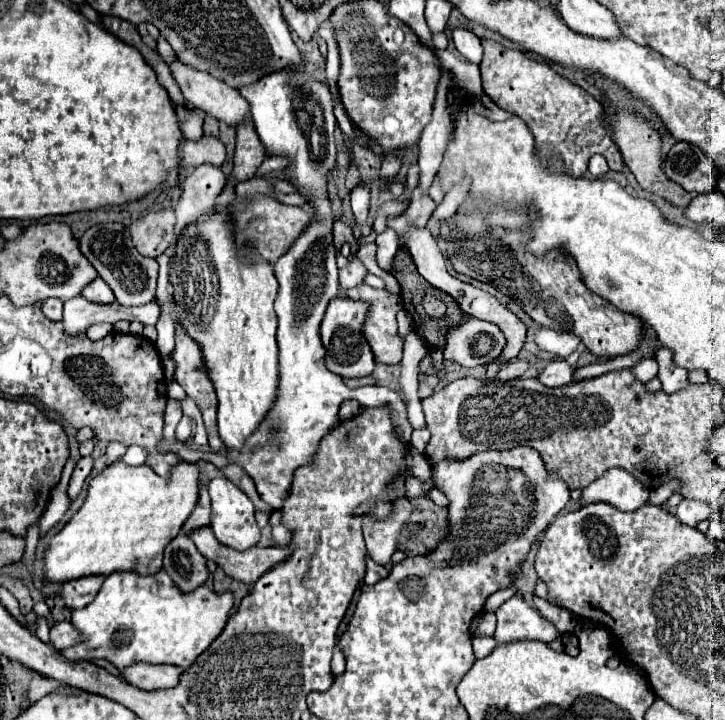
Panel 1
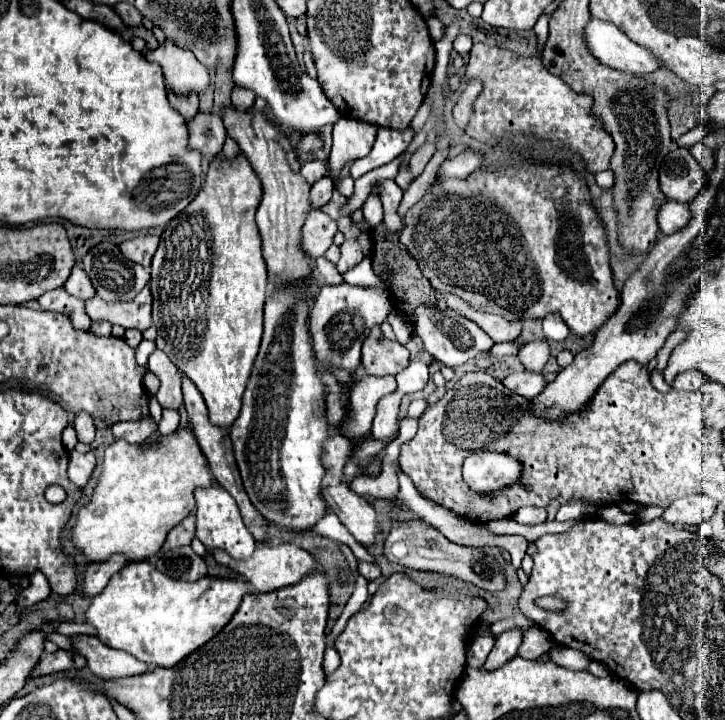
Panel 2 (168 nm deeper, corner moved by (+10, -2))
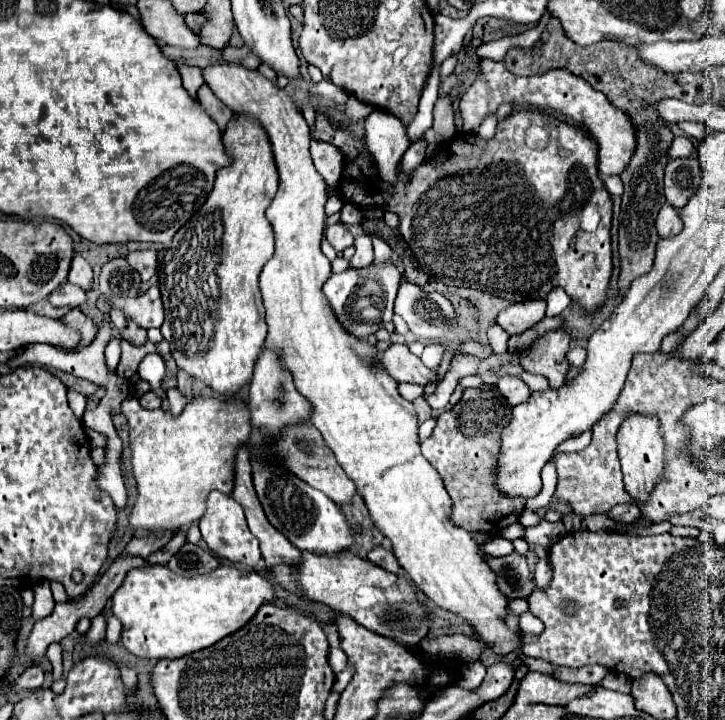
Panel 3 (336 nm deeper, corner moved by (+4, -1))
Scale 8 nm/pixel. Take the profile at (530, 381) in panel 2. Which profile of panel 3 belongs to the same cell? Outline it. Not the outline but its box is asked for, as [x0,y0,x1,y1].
[496,377,532,407]

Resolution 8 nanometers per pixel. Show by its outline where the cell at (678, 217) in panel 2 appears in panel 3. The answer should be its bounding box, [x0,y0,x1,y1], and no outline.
[656,203,684,237]

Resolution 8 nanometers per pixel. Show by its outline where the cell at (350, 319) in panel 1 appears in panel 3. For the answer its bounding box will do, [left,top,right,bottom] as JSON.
[324,265,402,341]

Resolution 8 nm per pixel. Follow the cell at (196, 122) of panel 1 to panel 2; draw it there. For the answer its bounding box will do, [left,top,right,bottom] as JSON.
[168,92,198,120]

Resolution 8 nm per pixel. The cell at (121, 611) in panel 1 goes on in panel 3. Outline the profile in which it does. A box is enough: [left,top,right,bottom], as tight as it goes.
[112,565,274,659]

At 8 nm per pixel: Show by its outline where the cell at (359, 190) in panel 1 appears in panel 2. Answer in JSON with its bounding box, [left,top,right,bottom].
[334,176,354,198]

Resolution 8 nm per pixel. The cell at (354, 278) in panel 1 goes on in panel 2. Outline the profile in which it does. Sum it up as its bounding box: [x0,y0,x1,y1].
[336,240,364,272]

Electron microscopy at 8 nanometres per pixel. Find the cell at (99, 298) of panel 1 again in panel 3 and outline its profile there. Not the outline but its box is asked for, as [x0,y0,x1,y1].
[68,255,92,291]

